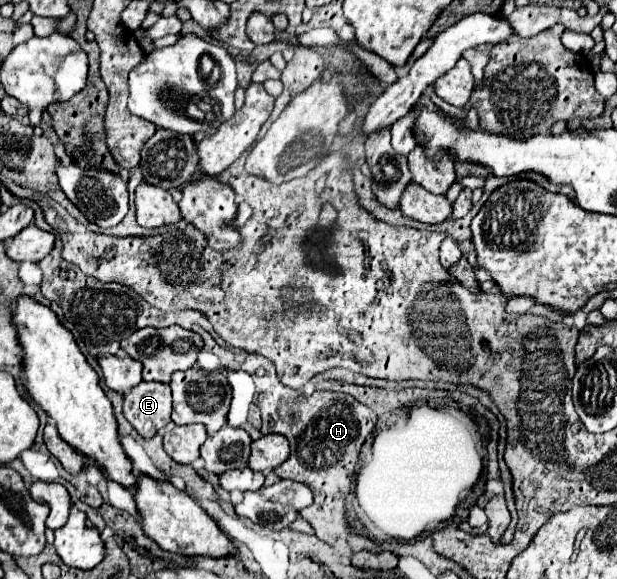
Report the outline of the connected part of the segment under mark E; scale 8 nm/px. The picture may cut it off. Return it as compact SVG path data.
M141 381L125 395L123 415L141 437L151 439L161 427L165 427L171 421L169 385Z

